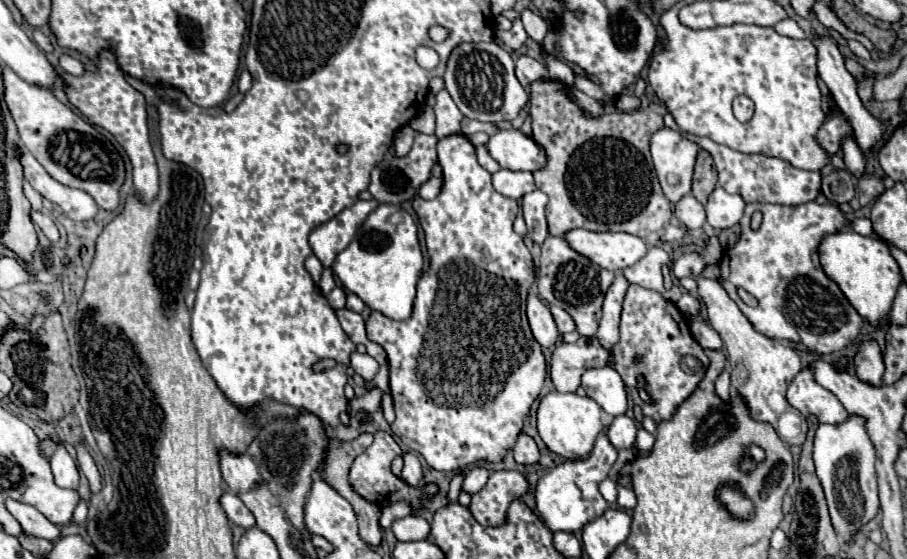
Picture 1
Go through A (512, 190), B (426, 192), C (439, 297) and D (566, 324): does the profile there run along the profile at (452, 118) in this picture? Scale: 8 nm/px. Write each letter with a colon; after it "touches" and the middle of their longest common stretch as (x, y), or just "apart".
A: apart
B: apart
C: touches (449, 135)
D: apart

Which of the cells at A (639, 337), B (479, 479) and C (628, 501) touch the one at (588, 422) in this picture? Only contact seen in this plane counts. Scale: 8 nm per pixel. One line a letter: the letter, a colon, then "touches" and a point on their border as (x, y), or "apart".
A: apart
B: apart
C: apart

